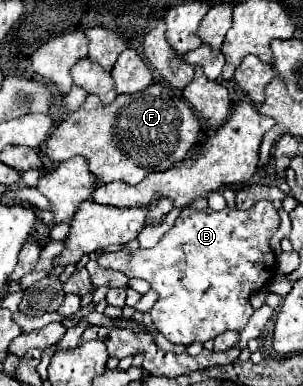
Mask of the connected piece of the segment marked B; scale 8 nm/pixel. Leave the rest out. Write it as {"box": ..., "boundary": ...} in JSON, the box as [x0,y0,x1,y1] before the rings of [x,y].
{"box":[97,201,279,345],"boundary":[[[259,201],[251,209],[229,209],[213,211],[213,209],[185,209],[175,225],[161,237],[161,241],[151,249],[121,249],[115,253],[97,255],[97,263],[107,269],[115,269],[125,273],[129,279],[139,277],[151,283],[151,287],[159,293],[159,301],[153,307],[153,323],[157,331],[161,331],[171,343],[189,345],[193,341],[215,339],[219,333],[233,329],[241,331],[253,309],[249,305],[249,297],[253,291],[265,287],[275,275],[275,253],[271,251],[271,237],[279,227],[277,209],[269,201]]]}

